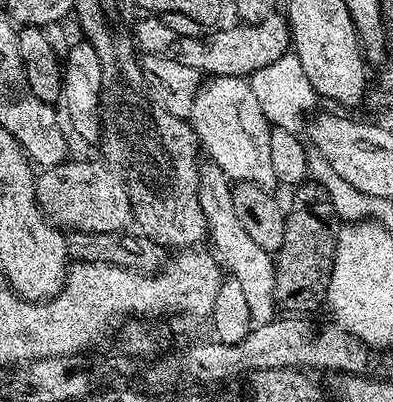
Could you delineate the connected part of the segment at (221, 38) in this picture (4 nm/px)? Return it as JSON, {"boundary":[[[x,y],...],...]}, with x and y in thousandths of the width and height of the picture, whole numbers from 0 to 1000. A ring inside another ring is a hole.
{"boundary":[[[361,40],[349,47],[338,72],[341,102],[364,137],[445,144],[481,169],[511,177],[517,187],[567,194],[626,194],[662,169],[720,144],[740,122],[740,75],[725,42],[690,40],[669,55],[593,62],[578,75],[547,72],[534,80],[547,85],[527,82],[511,95],[491,95],[443,87],[438,70],[427,70],[427,60],[417,60],[410,42]]]}

